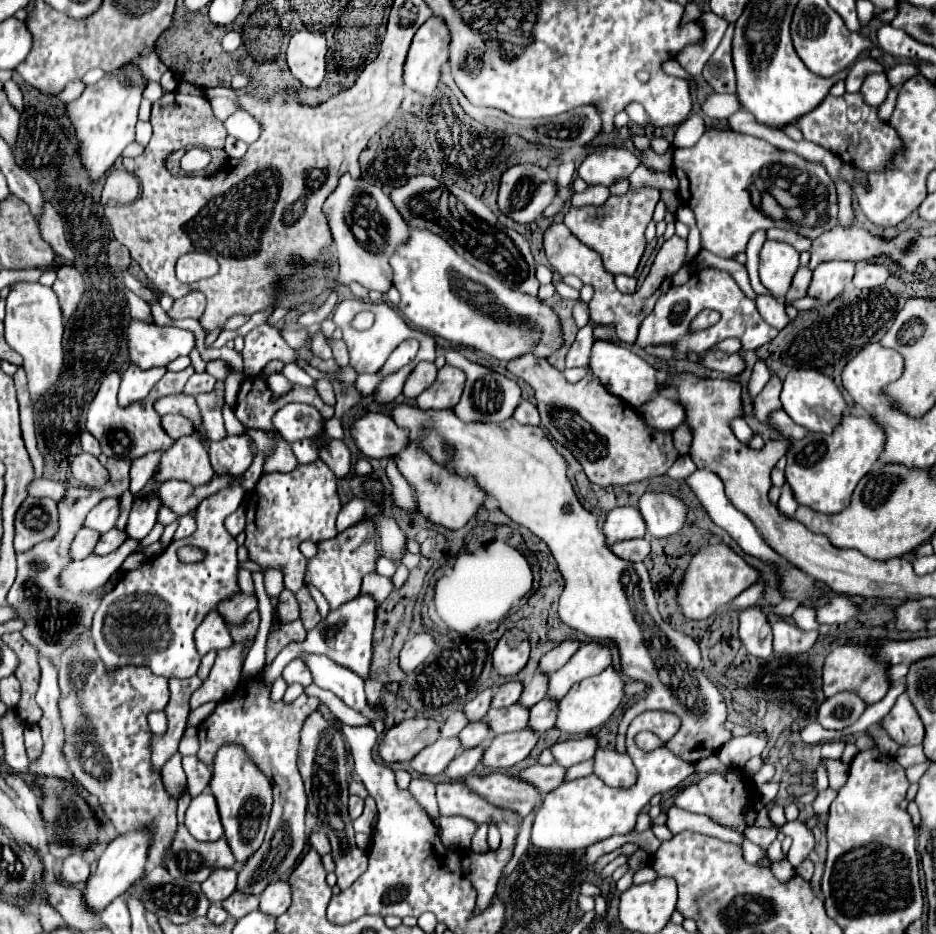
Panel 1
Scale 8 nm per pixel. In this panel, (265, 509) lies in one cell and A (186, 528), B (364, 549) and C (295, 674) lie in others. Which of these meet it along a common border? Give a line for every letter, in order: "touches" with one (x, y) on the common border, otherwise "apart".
A: apart
B: touches (305, 571)
C: apart

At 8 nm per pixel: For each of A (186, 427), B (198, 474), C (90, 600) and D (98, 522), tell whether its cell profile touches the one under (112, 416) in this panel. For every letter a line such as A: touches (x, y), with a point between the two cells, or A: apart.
A: touches (165, 430)
B: touches (169, 447)
C: touches (115, 456)
D: apart

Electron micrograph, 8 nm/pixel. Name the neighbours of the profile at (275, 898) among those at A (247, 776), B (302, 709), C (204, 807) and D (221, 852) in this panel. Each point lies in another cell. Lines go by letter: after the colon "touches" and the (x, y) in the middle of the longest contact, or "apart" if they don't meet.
A: apart
B: touches (271, 882)
C: apart
D: apart

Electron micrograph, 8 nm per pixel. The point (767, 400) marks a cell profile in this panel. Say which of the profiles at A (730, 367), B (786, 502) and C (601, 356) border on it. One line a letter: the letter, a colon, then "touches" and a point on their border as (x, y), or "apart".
A: apart
B: apart
C: apart

